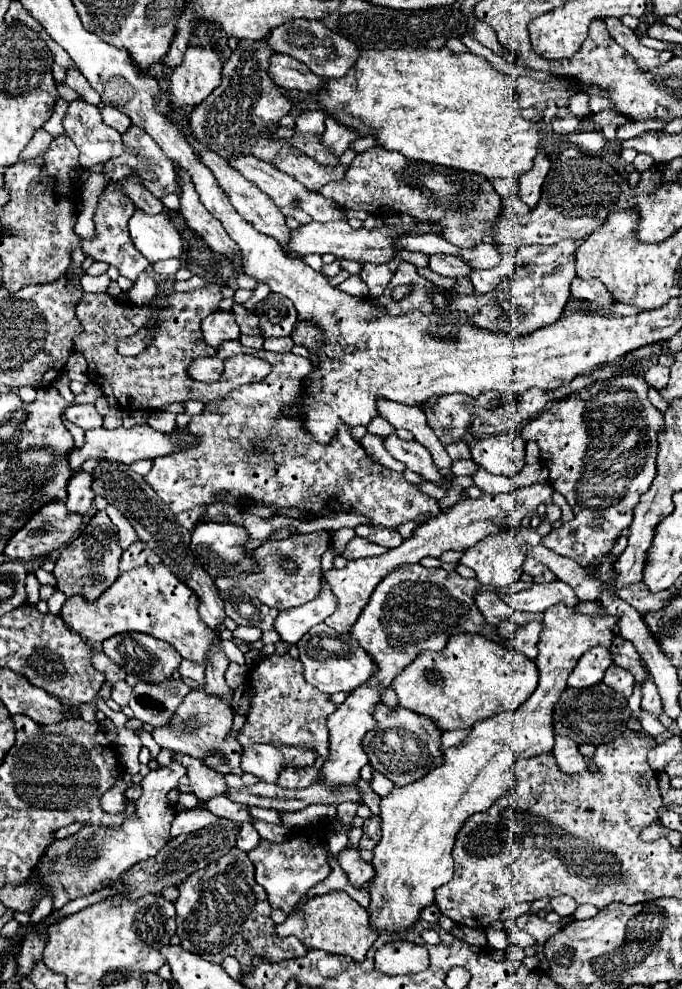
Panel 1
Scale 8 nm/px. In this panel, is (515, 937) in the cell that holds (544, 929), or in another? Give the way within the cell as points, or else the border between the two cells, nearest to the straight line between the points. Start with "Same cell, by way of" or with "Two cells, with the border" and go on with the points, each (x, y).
Two cells, with the border (518, 929), (524, 930), (525, 932), (531, 934), (531, 936), (534, 936), (535, 940), (537, 940), (536, 944)

